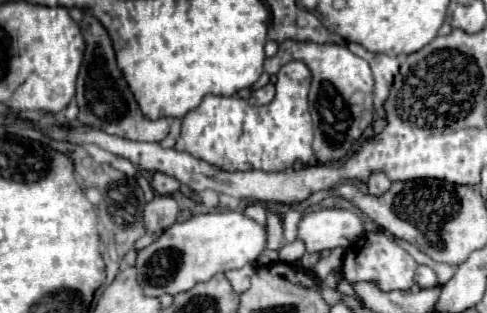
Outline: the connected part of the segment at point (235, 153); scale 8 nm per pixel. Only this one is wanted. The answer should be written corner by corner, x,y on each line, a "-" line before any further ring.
292,60
284,64
278,72
276,82
276,98
266,106
252,106
248,100
240,96
214,96
208,94
202,104
194,110
190,110
182,118
182,134
176,140
176,150
188,152
196,158
206,160
208,164
226,170
226,172
248,172
248,170
262,170
262,172
282,172
292,168
296,162
302,162
304,166
316,166
318,158
314,154
312,142
314,142
314,130
312,130
312,118
308,110
308,90
310,90
312,74
308,66
300,60

